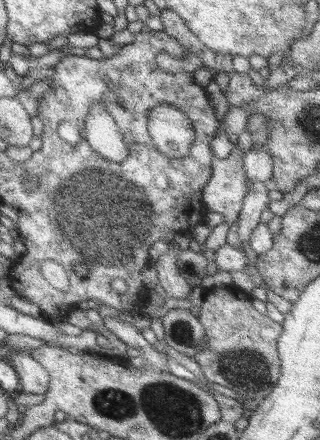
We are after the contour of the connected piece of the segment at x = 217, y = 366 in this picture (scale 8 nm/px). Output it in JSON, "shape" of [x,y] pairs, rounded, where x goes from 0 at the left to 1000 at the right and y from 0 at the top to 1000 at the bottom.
{"shape":[[[731,645],[641,664],[622,732],[641,748],[650,789],[609,809],[644,861],[750,895],[819,911],[856,882],[878,836],[866,780],[881,739],[788,695],[791,677]]]}

